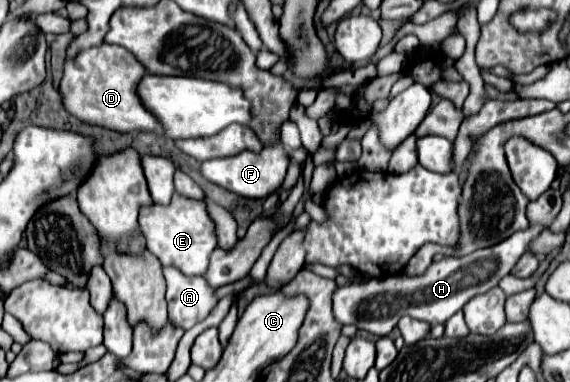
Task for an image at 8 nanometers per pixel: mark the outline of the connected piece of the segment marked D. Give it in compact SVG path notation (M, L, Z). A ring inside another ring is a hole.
M97 45L81 51L75 61L69 61L63 65L65 73L61 79L61 95L65 109L93 125L101 125L119 133L131 133L131 131L145 131L145 133L159 133L165 135L165 127L157 117L141 105L137 85L147 73L141 63L123 47L119 45Z

